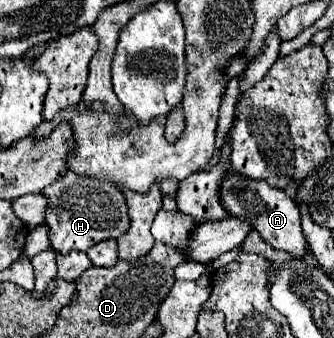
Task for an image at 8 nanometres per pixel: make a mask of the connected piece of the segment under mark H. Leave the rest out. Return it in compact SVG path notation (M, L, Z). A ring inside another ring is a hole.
M68 171L66 175L60 175L42 193L50 199L44 221L50 227L50 243L58 253L68 253L74 249L88 251L92 245L106 239L120 239L120 235L128 231L130 215L124 193L106 181L80 177Z

